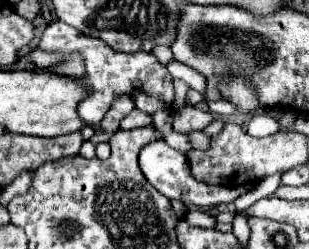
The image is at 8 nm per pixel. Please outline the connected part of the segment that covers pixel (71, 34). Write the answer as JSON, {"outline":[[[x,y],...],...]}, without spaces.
{"outline":[[[60,20],[50,22],[46,26],[46,30],[38,42],[38,48],[48,54],[62,52],[64,54],[62,62],[68,62],[74,52],[78,52],[82,56],[86,72],[84,72],[84,76],[78,76],[74,80],[78,80],[86,88],[86,96],[78,104],[78,116],[80,116],[80,120],[84,120],[86,124],[90,124],[94,128],[98,128],[100,120],[106,116],[106,112],[110,110],[112,102],[118,96],[132,98],[136,108],[150,116],[154,116],[158,110],[174,110],[176,94],[174,94],[174,86],[172,86],[172,76],[166,70],[166,66],[162,66],[160,60],[152,52],[134,52],[134,54],[116,52],[106,42],[92,38],[92,36],[84,36],[82,32],[78,32],[76,28],[64,24]]]}

